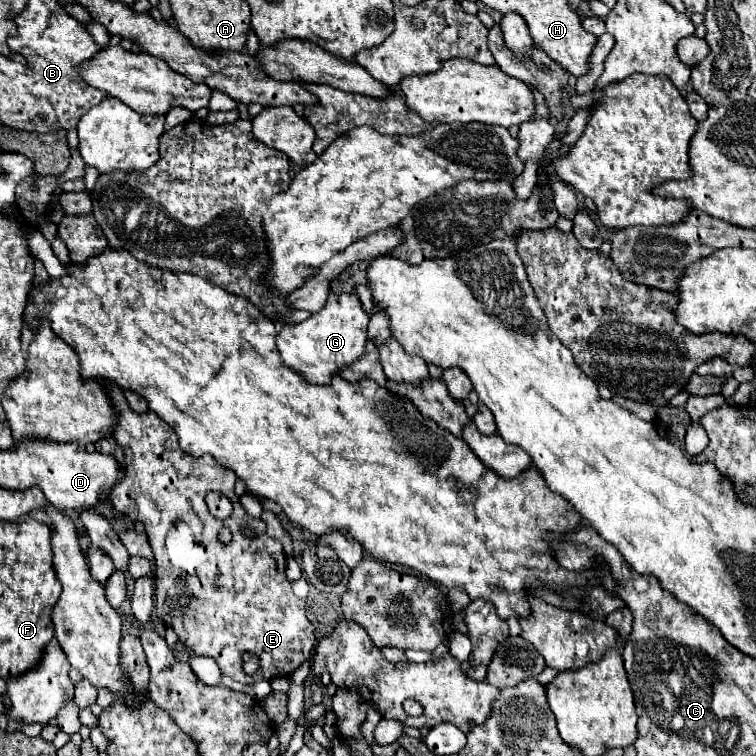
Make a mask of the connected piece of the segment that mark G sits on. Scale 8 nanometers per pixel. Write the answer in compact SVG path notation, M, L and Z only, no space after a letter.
M329 294L325 308L299 324L285 324L277 334L277 350L283 364L301 374L309 384L329 384L339 368L355 362L365 350L369 316L363 312L357 294Z

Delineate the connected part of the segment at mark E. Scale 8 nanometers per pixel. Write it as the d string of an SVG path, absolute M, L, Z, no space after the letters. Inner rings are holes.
M95 378L111 392L111 400L115 408L119 408L119 424L115 426L113 438L123 448L125 454L125 478L111 490L111 504L117 512L129 516L135 522L141 522L145 526L145 532L149 536L149 544L155 554L155 608L157 618L175 630L181 644L191 650L197 656L211 656L223 674L231 676L233 680L241 684L255 684L259 680L271 682L279 676L293 674L303 662L307 662L315 648L315 632L313 624L307 620L305 614L305 602L297 598L291 592L291 584L285 576L287 570L287 558L283 552L283 546L277 538L269 538L265 534L265 522L261 518L251 518L241 504L237 504L235 498L235 480L237 476L229 470L211 460L211 456L187 456L179 448L179 440L175 436L175 430L167 428L159 416L155 416L151 410L147 414L135 414L125 396L121 394L119 386L112 382L105 382ZM207 492L221 492L229 498L233 498L235 508L233 514L227 520L217 520L207 504L205 494ZM241 526L249 526L259 532L259 538L249 540L241 534ZM229 528L231 530L231 542L223 544L219 540L219 530ZM243 652L257 654L261 658L261 666L257 674L247 676L243 674Z

